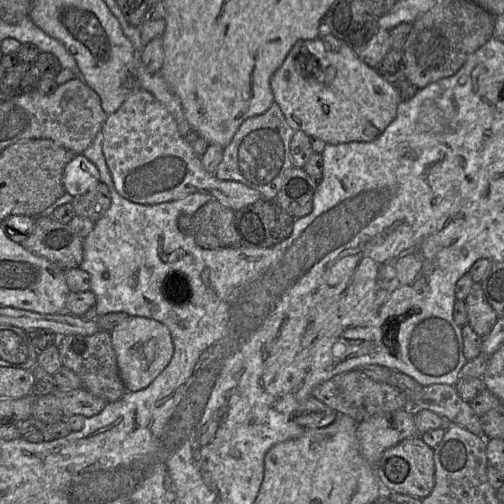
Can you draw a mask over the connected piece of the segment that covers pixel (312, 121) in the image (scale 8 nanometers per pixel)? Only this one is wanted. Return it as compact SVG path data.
M332 35L298 40L272 75L270 86L274 102L279 105L287 124L294 131L303 131L310 138L318 138L328 144L377 139L395 119L402 101L392 83L386 81L376 68L364 63L351 45Z

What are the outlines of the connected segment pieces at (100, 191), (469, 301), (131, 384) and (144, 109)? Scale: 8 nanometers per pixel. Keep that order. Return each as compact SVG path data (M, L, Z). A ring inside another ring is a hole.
M99 181L86 193L73 197L71 203L75 215L88 218L96 223L111 205L109 189L106 184Z
M474 282L464 302L468 324L484 338L491 332L498 316L488 302L480 283Z
M129 316L110 333L120 376L129 392L146 388L166 368L173 356L174 346L170 331L166 325L155 319Z
M141 87L132 91L116 112L107 115L101 132L102 151L114 187L131 202L158 204L201 191L238 211L263 198L258 190L236 181L220 180L206 171L192 146L179 134L172 114Z

